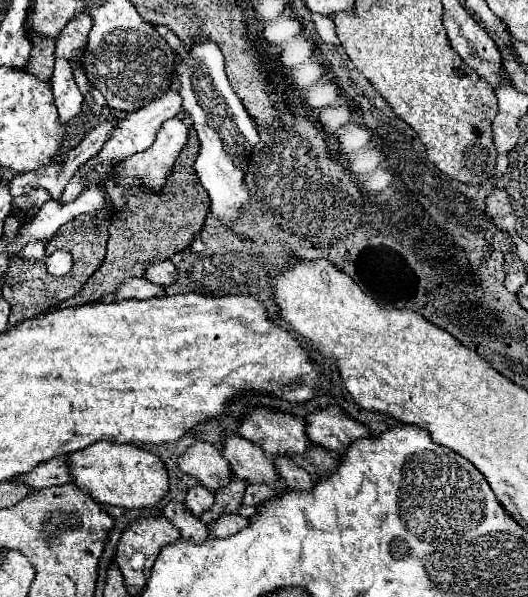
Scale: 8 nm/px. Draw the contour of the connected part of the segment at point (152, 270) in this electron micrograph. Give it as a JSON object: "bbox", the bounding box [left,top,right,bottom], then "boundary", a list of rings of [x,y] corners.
{"bbox":[145,261,175,285],"boundary":[[[153,261],[145,269],[145,279],[155,285],[175,283],[175,265],[171,261]]]}

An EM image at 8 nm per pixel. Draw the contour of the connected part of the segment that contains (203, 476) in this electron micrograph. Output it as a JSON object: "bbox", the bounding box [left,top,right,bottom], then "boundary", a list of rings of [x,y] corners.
{"bbox":[179,441,233,491],"boundary":[[[197,441],[179,457],[179,469],[199,479],[207,489],[215,491],[225,487],[233,475],[219,449],[207,441]]]}

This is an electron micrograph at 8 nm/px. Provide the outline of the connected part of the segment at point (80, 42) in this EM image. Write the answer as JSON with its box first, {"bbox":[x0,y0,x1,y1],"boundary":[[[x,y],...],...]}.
{"bbox":[55,13,91,61],"boundary":[[[77,13],[77,17],[73,17],[57,37],[55,59],[65,57],[65,59],[79,61],[81,51],[85,49],[85,43],[87,43],[89,29],[91,29],[91,17],[87,13]]]}

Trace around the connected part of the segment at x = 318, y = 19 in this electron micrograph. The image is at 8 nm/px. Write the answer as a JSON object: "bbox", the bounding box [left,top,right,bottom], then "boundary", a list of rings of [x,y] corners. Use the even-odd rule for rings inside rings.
{"bbox":[311,13,339,45],"boundary":[[[311,13],[311,21],[315,25],[315,33],[321,41],[325,43],[333,43],[333,45],[339,45],[339,39],[335,35],[335,25],[331,21],[331,17],[323,17],[319,13]]]}

